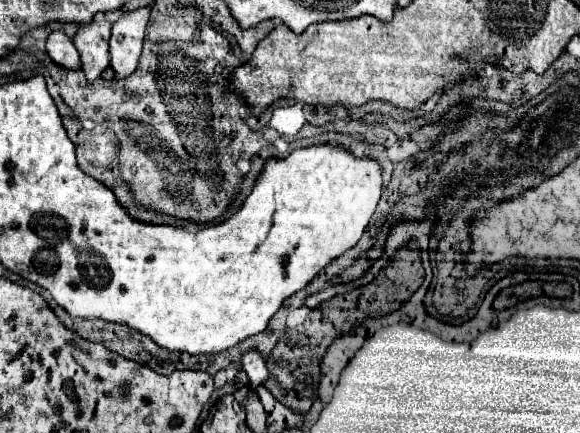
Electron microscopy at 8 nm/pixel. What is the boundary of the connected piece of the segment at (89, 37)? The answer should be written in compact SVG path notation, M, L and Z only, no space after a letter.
M96 14L90 24L84 24L78 28L78 34L74 38L74 46L80 52L82 58L82 72L86 74L88 82L94 82L100 78L102 70L110 66L110 40L112 24L106 20L104 14Z

